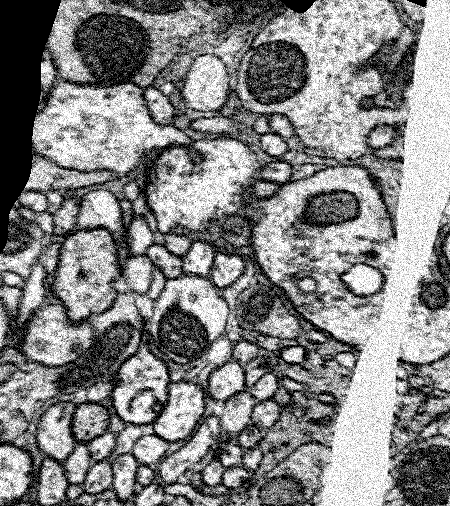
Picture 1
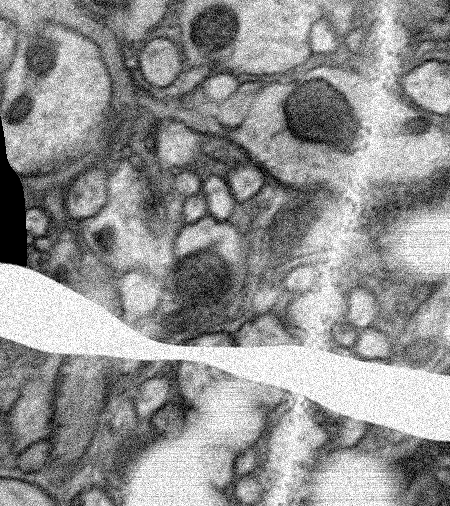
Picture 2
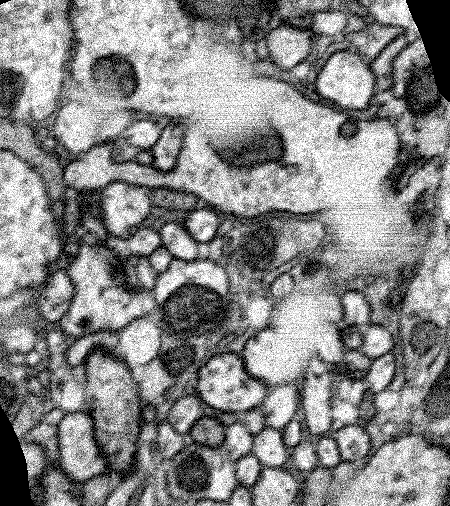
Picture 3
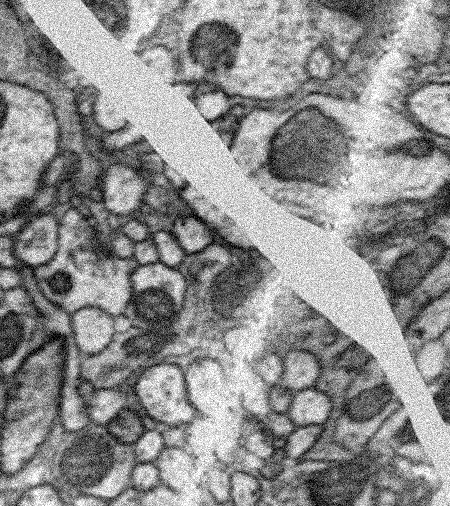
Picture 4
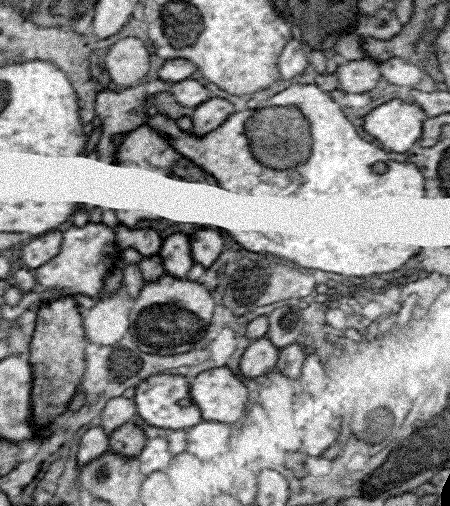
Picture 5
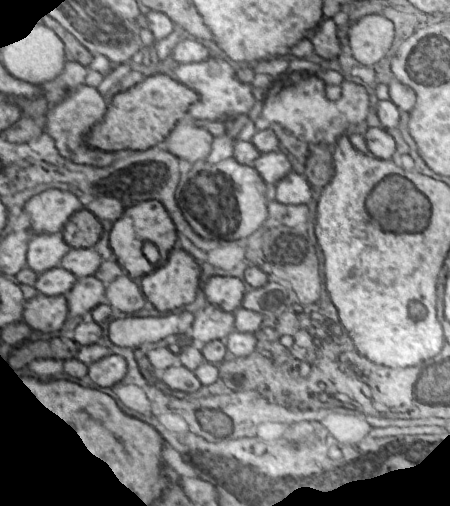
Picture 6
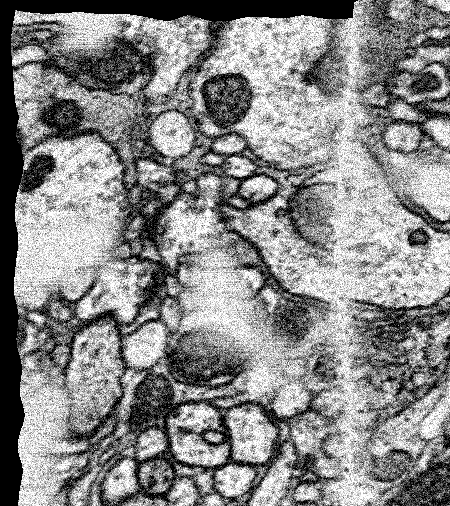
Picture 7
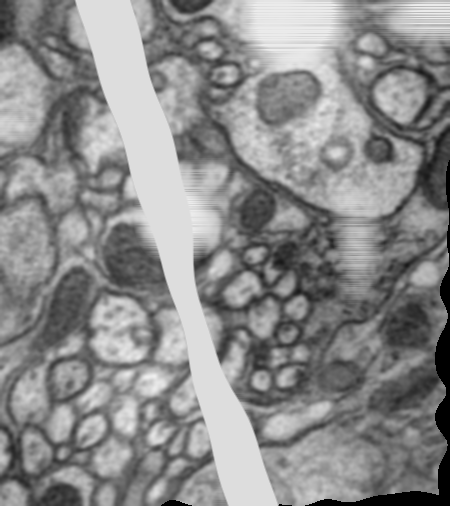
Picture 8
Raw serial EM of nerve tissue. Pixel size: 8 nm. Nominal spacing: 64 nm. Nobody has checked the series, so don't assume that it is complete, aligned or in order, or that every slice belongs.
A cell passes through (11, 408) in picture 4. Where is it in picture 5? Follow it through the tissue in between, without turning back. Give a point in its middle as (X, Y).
(58, 352)

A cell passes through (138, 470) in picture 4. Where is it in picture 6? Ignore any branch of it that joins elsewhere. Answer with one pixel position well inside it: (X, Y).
(57, 281)

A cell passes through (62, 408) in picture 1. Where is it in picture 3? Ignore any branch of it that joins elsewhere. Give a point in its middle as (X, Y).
(171, 443)

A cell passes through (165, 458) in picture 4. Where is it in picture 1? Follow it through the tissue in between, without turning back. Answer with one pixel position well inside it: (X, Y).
(125, 468)

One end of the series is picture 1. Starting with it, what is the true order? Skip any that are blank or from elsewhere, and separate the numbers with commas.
1, 8, 6, 7, 5, 3, 2, 4

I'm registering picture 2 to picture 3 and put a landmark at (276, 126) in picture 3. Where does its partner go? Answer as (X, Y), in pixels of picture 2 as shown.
(354, 114)

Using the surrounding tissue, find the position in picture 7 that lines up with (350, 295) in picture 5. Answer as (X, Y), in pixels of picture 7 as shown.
(387, 329)

